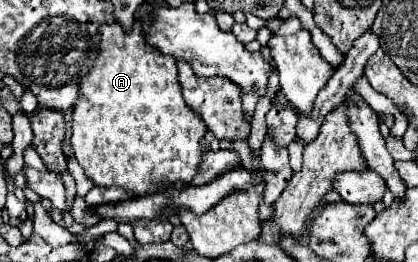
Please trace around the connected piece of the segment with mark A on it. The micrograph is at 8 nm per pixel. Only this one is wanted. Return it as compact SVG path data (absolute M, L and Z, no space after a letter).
M135 22L131 32L125 32L119 24L105 24L101 28L101 54L81 82L81 96L73 106L71 126L73 154L83 166L85 176L101 188L119 186L137 196L155 194L167 184L191 184L203 162L201 138L207 128L203 120L187 108L181 96L175 58L147 44L141 22Z

